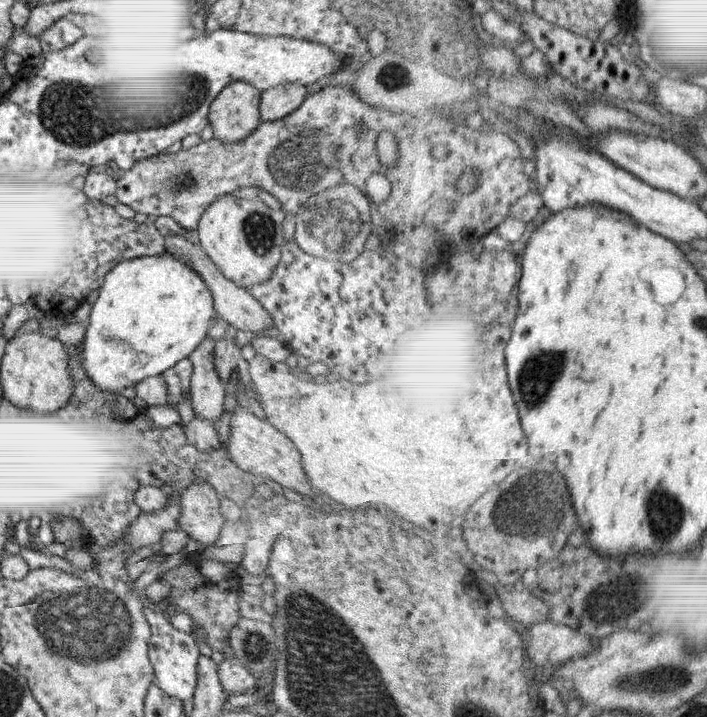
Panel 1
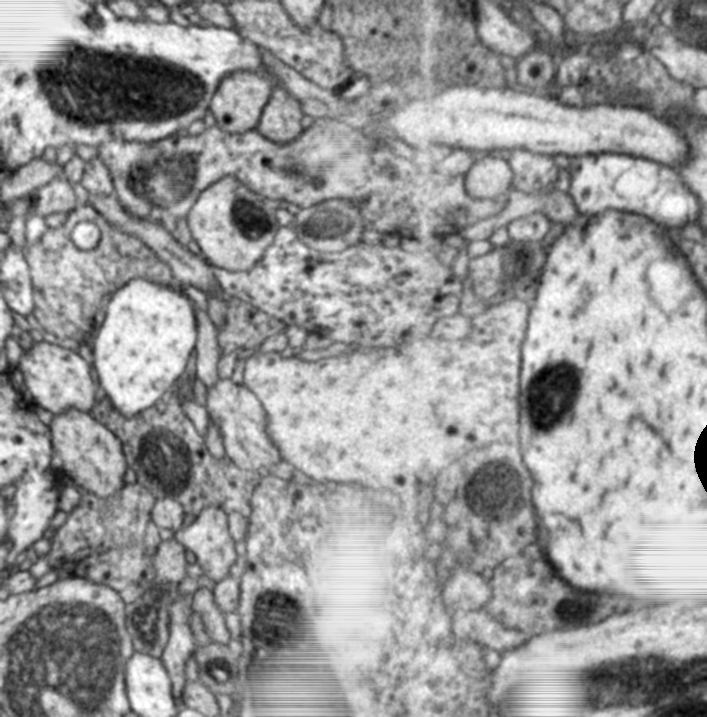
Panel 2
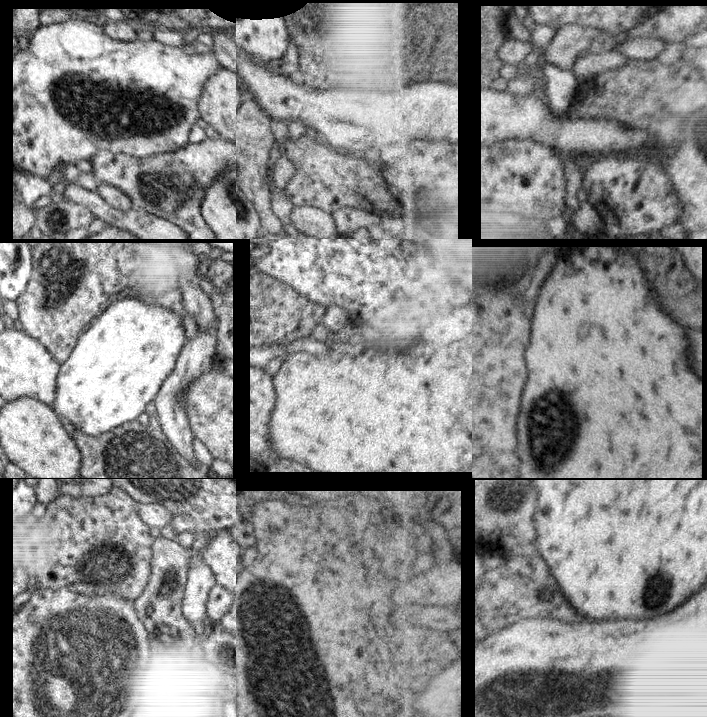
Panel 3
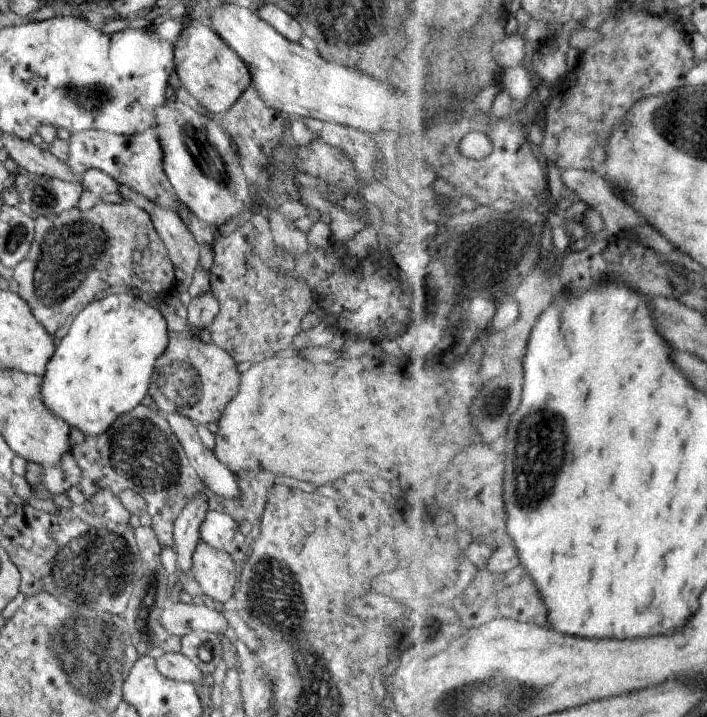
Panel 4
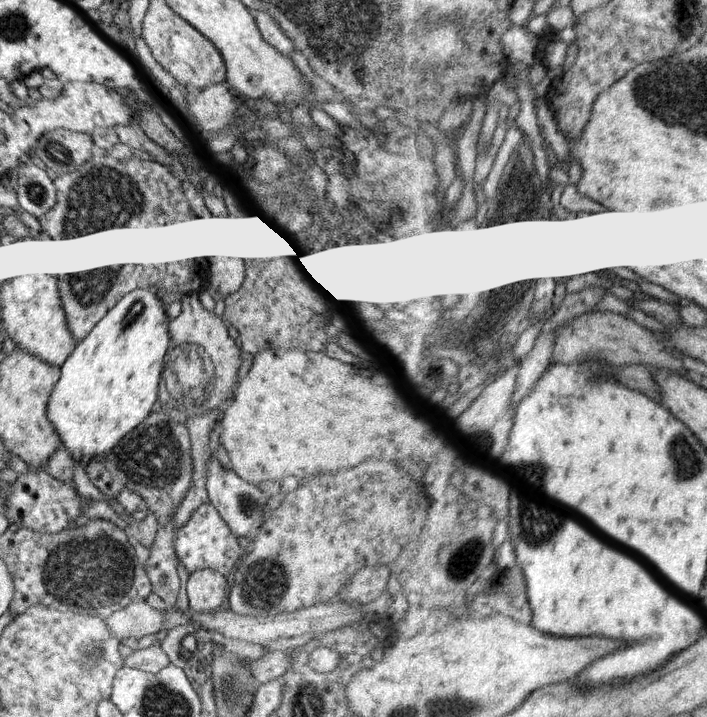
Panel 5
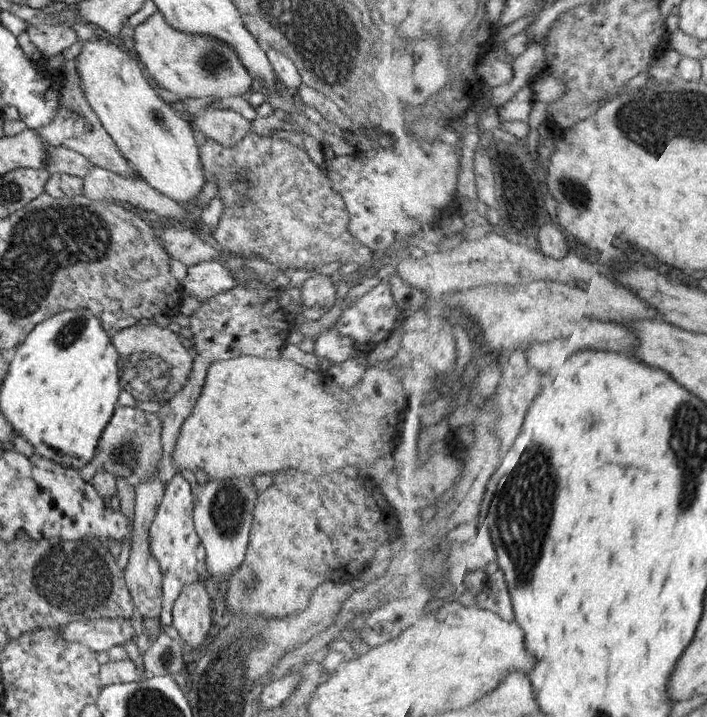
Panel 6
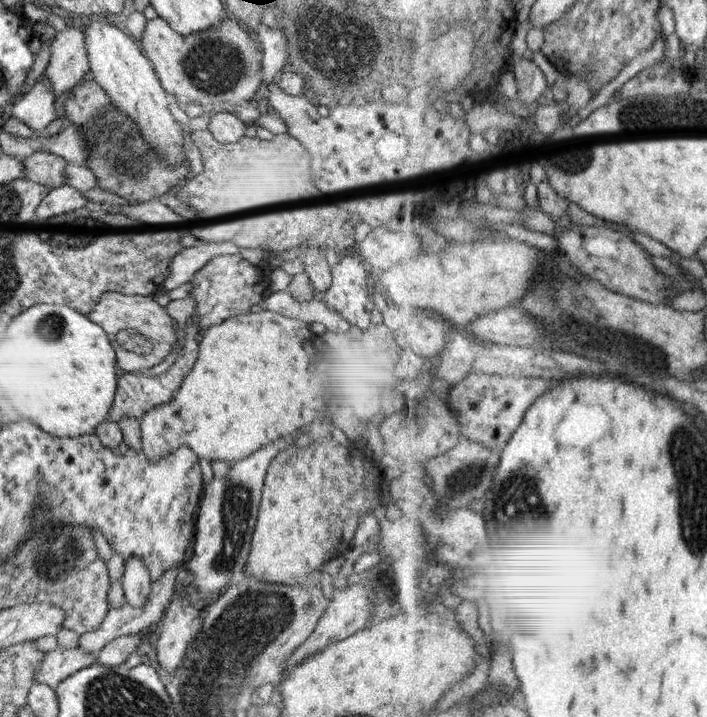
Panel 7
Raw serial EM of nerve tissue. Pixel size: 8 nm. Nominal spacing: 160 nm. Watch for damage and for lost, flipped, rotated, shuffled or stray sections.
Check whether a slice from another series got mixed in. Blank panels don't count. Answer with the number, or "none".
none

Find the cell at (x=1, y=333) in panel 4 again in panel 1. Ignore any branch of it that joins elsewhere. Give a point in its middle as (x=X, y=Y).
(x=34, y=371)

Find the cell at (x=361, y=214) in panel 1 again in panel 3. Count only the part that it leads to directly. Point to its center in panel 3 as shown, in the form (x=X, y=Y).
(x=313, y=223)

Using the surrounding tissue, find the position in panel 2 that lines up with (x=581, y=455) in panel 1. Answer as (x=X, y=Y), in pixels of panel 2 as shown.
(x=556, y=467)

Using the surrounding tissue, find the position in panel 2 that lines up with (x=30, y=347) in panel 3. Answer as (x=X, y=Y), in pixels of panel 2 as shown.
(x=44, y=341)

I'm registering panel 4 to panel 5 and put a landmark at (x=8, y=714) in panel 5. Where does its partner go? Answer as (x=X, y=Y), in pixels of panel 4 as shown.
(x=6, y=712)

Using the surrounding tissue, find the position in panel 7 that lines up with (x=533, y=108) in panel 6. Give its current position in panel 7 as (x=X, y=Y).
(x=548, y=110)

